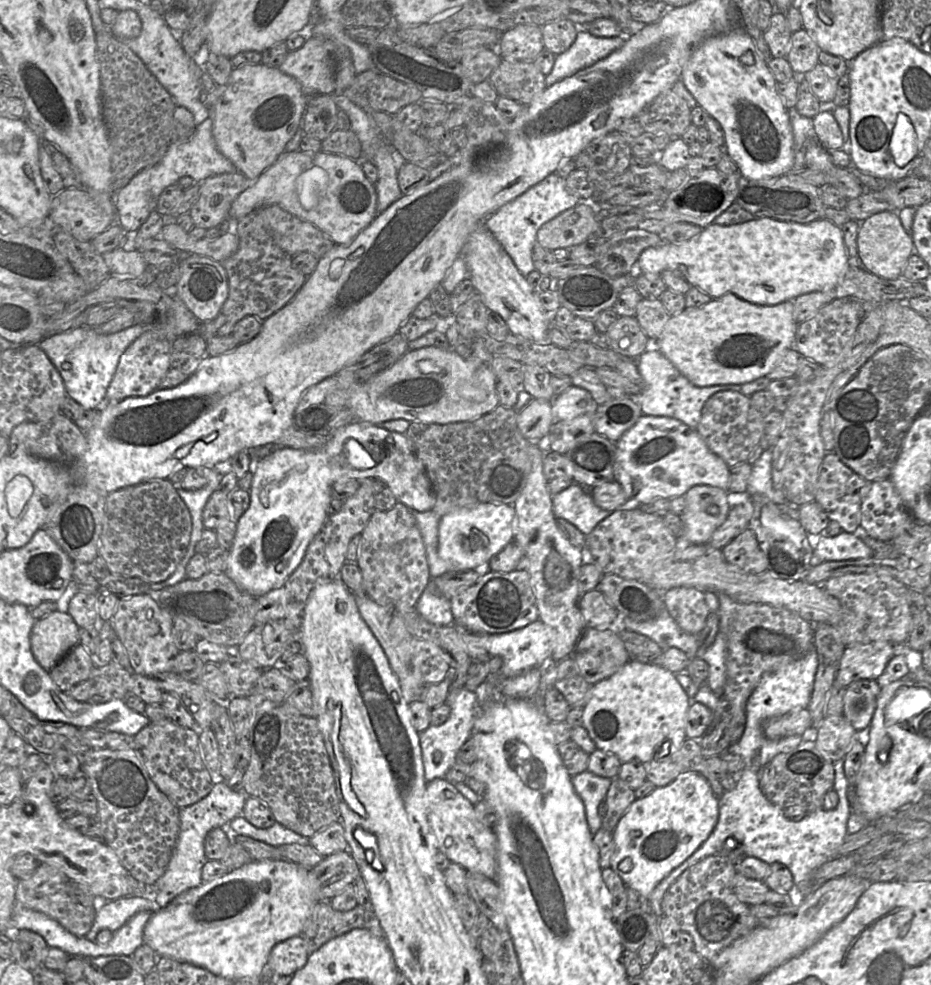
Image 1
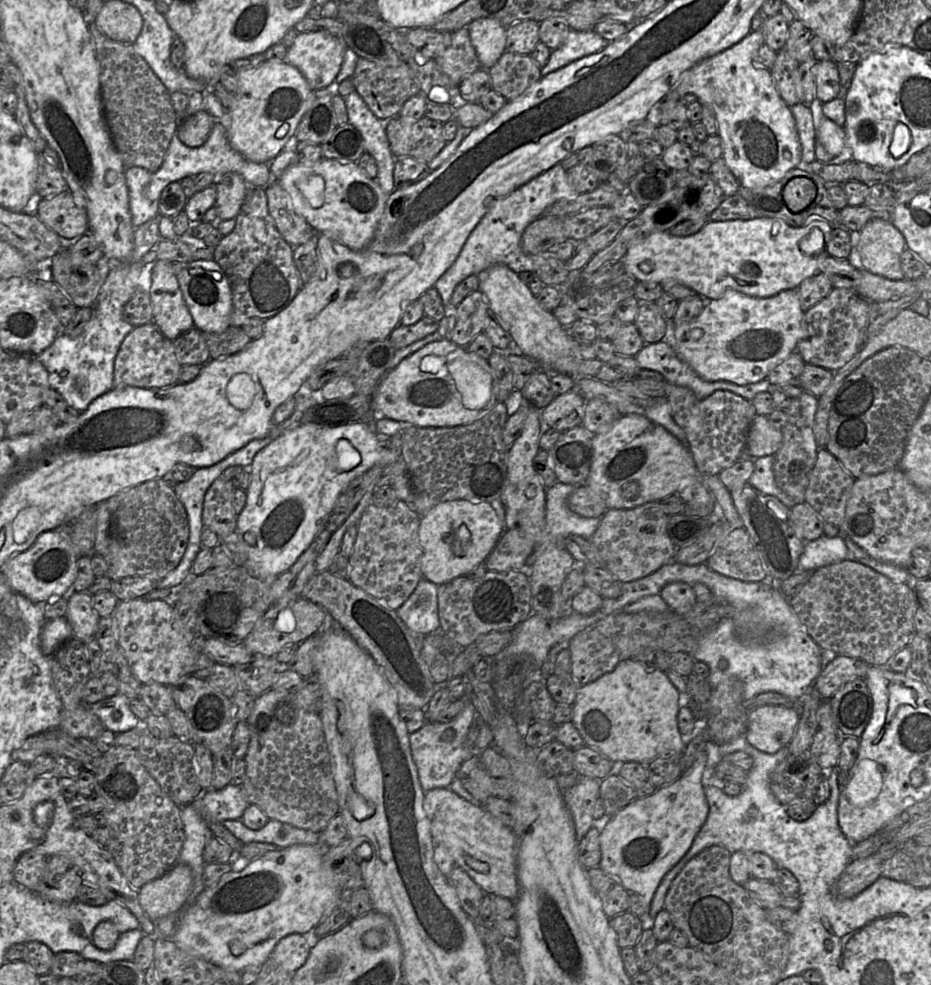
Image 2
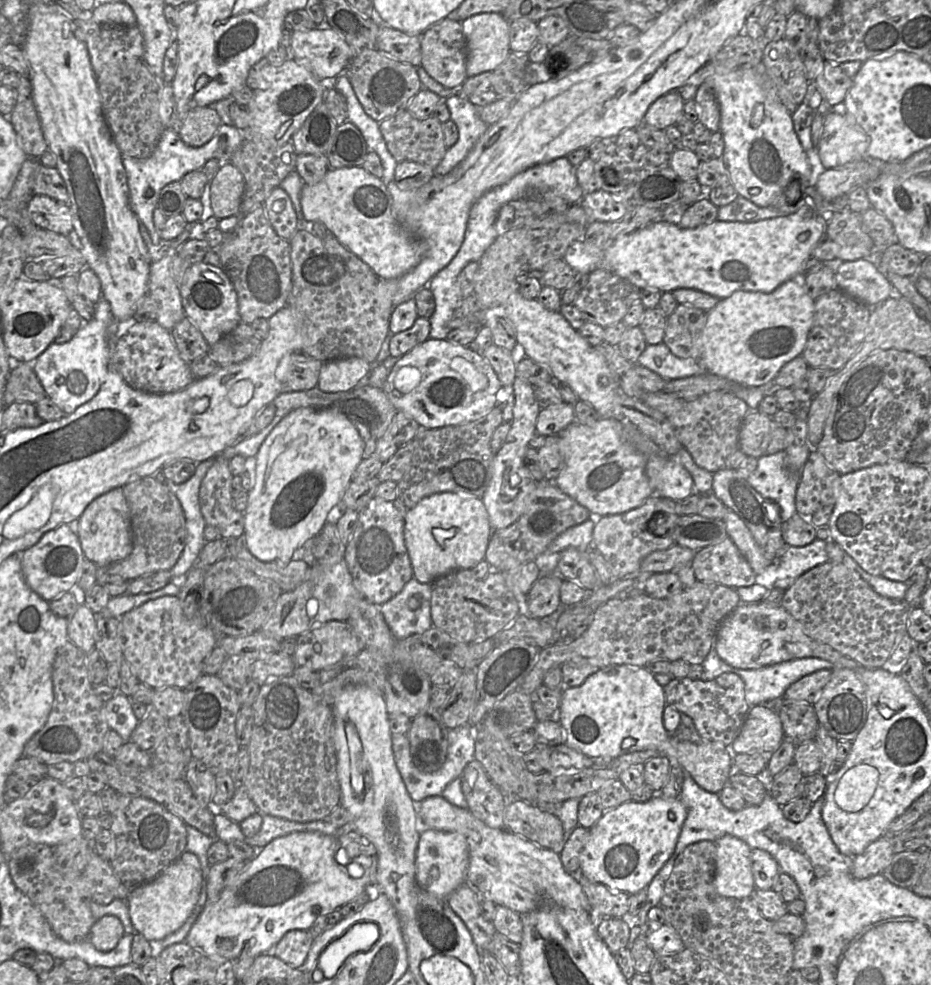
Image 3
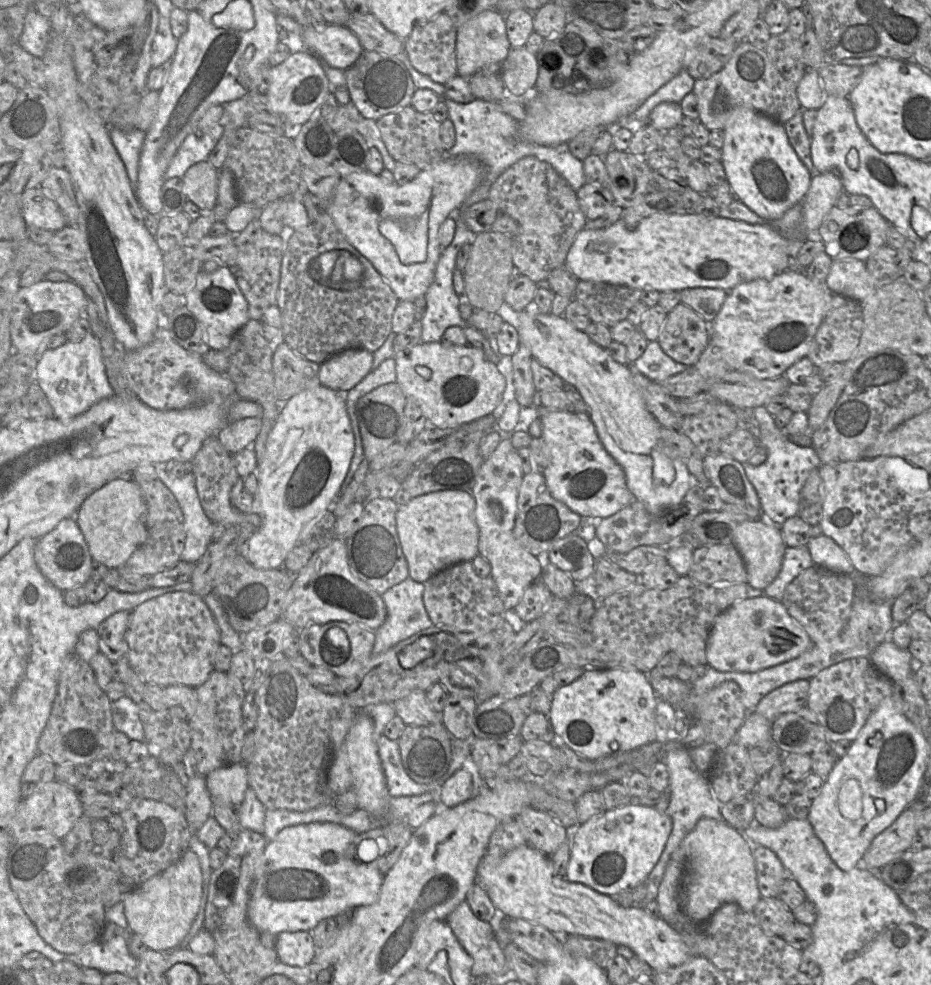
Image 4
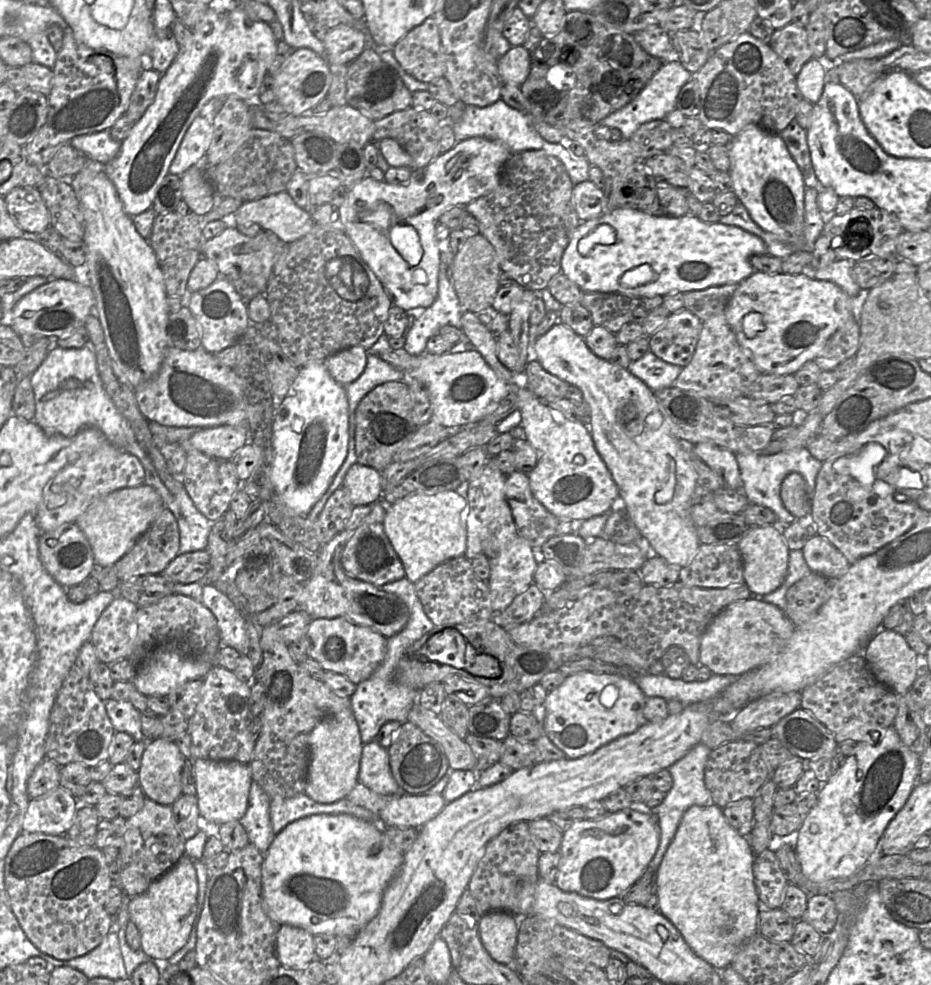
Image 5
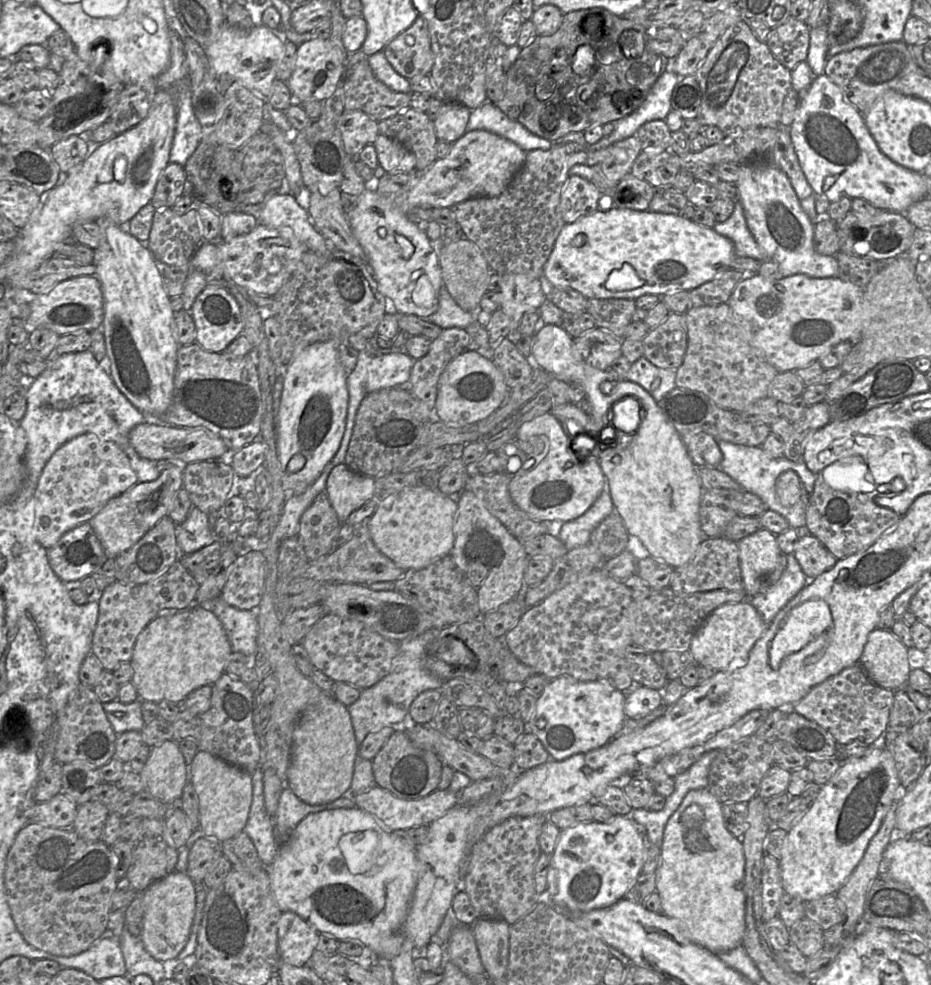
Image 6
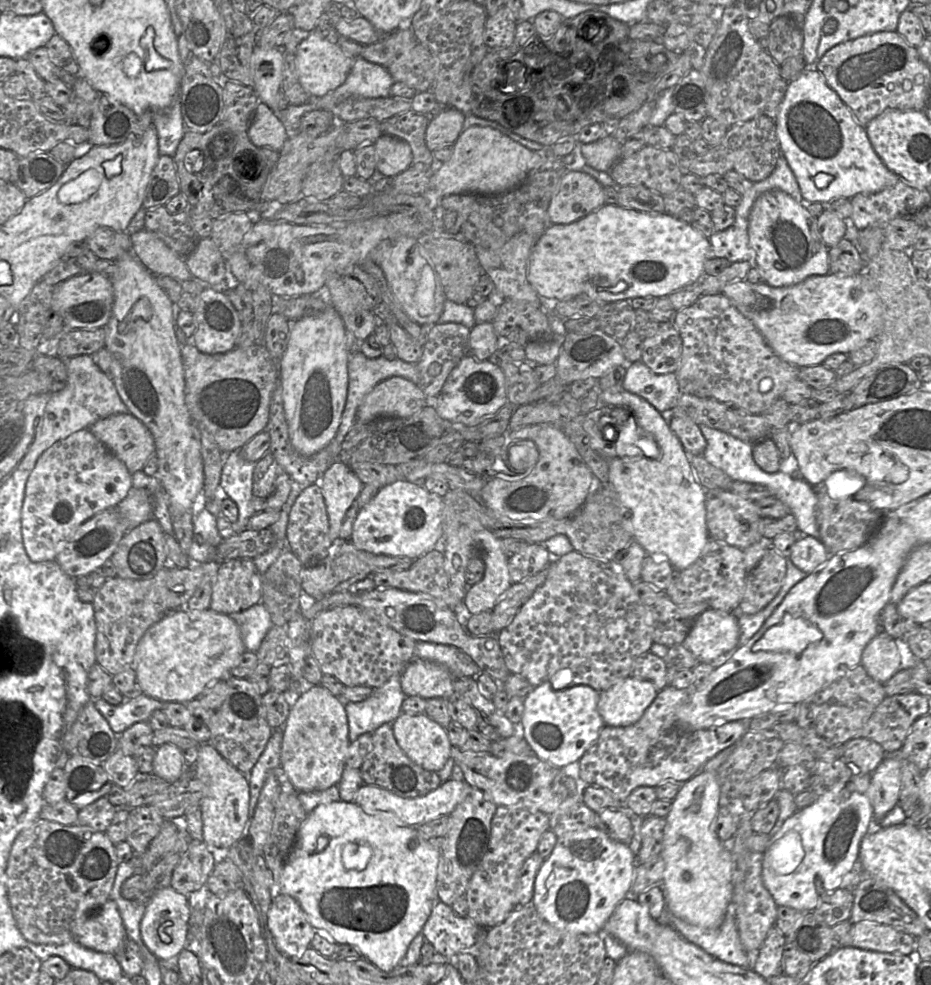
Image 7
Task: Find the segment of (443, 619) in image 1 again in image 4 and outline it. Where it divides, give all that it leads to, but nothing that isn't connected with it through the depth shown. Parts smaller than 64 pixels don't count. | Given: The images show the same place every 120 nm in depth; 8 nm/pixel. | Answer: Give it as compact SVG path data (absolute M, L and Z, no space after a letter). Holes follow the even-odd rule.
M408 577L382 595L387 617L375 631L372 655L381 654L397 643L433 626L424 606L423 592L424 583Z

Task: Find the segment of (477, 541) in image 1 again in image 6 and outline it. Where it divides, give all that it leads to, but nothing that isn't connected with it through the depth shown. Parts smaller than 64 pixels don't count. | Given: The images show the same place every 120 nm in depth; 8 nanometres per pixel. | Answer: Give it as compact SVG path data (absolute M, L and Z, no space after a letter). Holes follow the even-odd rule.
M407 487L379 501L366 521L375 546L404 571L423 569L451 553L458 503L437 489Z

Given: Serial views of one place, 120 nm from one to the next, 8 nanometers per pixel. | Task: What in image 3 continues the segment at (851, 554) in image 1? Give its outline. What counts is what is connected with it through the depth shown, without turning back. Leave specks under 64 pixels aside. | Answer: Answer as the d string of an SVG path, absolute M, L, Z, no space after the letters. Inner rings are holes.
M819 538L806 546L788 546L786 547L780 557L772 565L768 567L763 577L763 584L771 590L772 588L780 588L787 590L802 574L808 570L822 565L829 561L829 556L826 551L827 541Z

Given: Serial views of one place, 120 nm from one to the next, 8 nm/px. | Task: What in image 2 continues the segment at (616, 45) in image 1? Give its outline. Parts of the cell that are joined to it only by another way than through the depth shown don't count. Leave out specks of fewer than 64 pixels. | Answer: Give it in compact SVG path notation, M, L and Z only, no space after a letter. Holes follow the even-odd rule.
M571 30L566 41L551 51L548 62L541 68L541 76L546 76L582 57L597 53L603 50L608 43L593 30Z

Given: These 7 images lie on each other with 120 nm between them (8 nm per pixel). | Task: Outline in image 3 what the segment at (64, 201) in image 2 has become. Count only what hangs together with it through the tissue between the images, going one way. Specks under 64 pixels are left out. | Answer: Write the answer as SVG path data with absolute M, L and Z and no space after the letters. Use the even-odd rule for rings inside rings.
M33 194L26 208L33 223L43 229L68 236L73 231L69 205L45 195Z

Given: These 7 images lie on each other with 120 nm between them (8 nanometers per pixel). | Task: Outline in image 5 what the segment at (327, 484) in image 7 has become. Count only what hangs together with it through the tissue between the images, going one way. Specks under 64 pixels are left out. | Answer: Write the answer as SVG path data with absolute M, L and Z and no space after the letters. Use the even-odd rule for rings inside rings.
M358 463L346 472L341 487L347 489L351 504L372 505L382 499L381 472Z

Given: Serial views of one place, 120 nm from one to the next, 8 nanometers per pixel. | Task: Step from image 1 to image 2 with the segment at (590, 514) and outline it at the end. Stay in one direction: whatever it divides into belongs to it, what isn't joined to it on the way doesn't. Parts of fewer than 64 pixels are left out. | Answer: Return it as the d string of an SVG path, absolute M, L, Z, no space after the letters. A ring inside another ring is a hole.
M557 481L553 486L546 489L546 530L555 538L563 541L563 546L564 539L572 534L584 538L591 538L601 521L601 517L584 517L570 510L568 498L575 490L576 486L579 485L566 484Z

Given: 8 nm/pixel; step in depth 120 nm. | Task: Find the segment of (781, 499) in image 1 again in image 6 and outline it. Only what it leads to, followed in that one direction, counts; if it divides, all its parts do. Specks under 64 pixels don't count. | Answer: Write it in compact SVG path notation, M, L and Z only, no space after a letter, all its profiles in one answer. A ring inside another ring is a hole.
M717 441L722 452L722 460L719 469L738 482L743 490L756 494L765 503L767 509L781 514L792 528L800 528L806 525L806 509L809 498L814 490L816 474L811 472L804 461L793 462L786 457L774 458L764 451L761 446L746 446L734 444L728 441ZM786 471L795 471L803 484L803 493L799 501L792 506L784 506L776 494L776 481Z

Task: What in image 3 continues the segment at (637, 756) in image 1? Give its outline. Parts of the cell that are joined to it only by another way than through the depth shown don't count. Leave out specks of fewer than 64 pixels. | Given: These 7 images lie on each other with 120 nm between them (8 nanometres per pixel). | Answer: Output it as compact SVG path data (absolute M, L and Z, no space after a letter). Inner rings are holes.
M609 665L600 668L597 672L591 674L583 684L577 687L561 687L563 688L562 700L559 707L560 724L566 730L567 738L565 744L569 747L576 749L588 757L612 757L616 758L623 754L653 749L660 753L660 756L675 757L679 764L692 776L697 784L703 789L709 792L719 793L727 784L730 784L730 776L734 772L734 757L736 754L731 755L726 750L726 745L719 741L711 741L701 739L700 742L690 742L678 739L676 736L672 736L663 725L663 711L666 706L664 687L661 686L654 677L654 674L647 667L640 667L636 665Z

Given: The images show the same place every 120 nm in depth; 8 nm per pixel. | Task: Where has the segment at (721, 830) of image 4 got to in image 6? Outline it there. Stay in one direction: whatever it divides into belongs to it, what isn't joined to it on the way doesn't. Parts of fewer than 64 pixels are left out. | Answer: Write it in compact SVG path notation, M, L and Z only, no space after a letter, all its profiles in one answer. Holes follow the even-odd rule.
M708 788L694 789L689 791L680 806L671 815L666 823L661 846L661 859L655 872L656 875L656 891L658 892L663 914L680 923L685 936L693 943L707 949L713 954L730 951L738 946L742 946L742 939L745 932L745 892L744 892L744 877L745 877L745 857L743 845L740 838L733 836L726 828L722 813L722 803L708 790Z

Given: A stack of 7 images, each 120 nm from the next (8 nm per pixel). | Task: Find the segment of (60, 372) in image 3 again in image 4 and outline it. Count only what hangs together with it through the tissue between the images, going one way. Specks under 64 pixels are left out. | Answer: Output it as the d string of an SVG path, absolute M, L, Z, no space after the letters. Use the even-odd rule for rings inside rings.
M88 333L79 342L66 342L55 349L42 352L33 374L51 404L54 417L61 421L71 420L100 400L114 396L107 379L98 340Z

